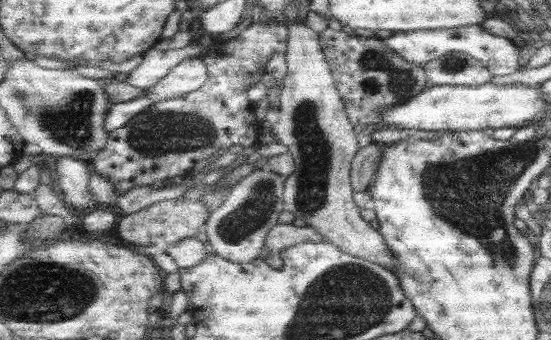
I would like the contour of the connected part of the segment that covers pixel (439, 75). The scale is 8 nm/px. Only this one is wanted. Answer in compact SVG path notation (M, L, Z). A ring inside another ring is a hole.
M447 53L424 66L428 87L444 85L477 87L490 83L492 78L487 68L465 53Z

